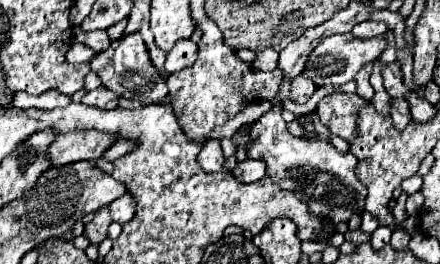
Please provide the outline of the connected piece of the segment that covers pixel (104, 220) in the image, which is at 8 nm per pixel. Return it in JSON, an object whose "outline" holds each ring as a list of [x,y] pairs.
{"outline":[[[102,207],[100,211],[96,211],[94,219],[86,225],[84,235],[90,239],[92,245],[98,245],[106,239],[108,235],[108,227],[112,223],[112,215],[110,215],[110,207]]]}

